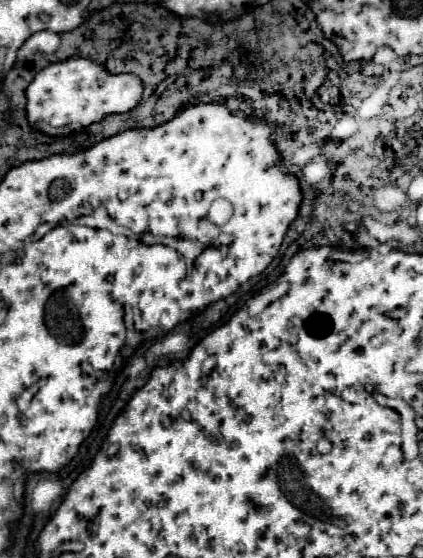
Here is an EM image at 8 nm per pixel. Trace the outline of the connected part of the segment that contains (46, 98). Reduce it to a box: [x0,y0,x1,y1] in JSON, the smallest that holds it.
[26,58,143,128]

